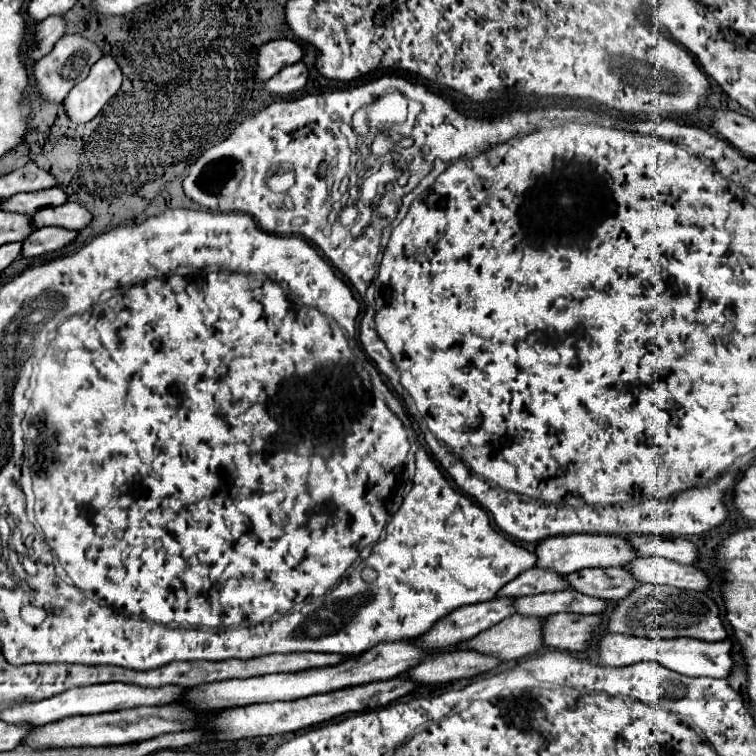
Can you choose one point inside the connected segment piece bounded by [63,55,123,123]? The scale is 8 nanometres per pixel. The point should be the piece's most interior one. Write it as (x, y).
(86, 99)

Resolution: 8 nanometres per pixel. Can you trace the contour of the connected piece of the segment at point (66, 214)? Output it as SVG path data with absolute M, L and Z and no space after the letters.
M63 203L59 207L43 207L43 211L37 211L31 217L31 225L37 227L45 227L45 225L57 225L63 229L71 229L71 231L79 231L83 227L87 227L91 223L91 213L83 211L83 207L79 203Z

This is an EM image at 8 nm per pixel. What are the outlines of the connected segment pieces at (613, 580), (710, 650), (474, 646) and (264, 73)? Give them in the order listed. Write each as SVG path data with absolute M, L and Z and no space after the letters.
M623 567L581 569L571 575L563 575L563 579L569 583L571 589L607 601L623 599L625 595L631 593L635 585L639 585Z
M603 635L597 641L597 657L595 663L603 667L625 667L635 665L639 661L655 661L675 673L687 675L687 677L717 677L723 679L733 669L733 657L731 657L731 641L717 641L707 643L699 639L643 639L643 637L631 637L631 635Z
M511 615L497 623L495 627L475 635L475 639L467 639L457 643L461 651L477 651L489 657L497 657L499 661L521 659L525 655L533 655L543 647L543 623L539 617L521 617Z
M275 39L259 47L259 59L255 63L255 79L267 81L283 67L301 61L303 49L297 41L291 39Z

